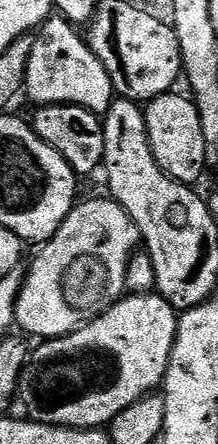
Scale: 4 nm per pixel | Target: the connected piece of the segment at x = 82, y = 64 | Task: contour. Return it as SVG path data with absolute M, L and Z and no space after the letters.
M50 17L41 24L33 40L31 61L27 61L24 94L34 99L34 104L50 107L66 103L104 116L112 105L115 92L107 69L103 69L101 56L77 36L78 28L64 17Z

